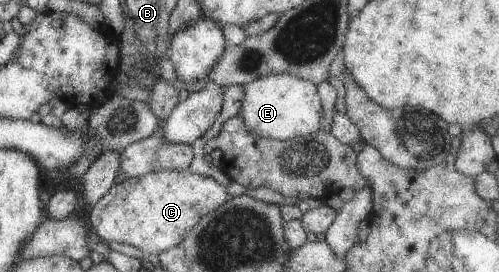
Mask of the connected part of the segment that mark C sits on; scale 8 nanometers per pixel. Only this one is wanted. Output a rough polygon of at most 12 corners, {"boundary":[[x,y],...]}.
{"boundary":[[152,171],[114,183],[89,220],[147,256],[230,198],[212,177]]}

